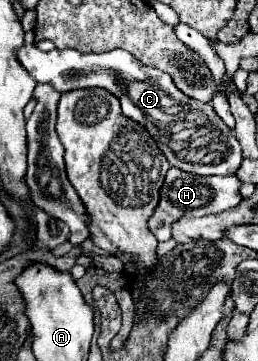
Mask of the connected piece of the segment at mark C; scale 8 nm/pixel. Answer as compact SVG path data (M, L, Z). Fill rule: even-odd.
M26 33L24 45L16 49L16 57L38 83L50 83L60 93L82 87L102 87L114 93L120 99L122 113L148 129L172 167L194 175L234 175L242 163L236 137L216 115L210 103L200 103L186 97L176 89L174 81L164 71L140 65L140 61L128 51L114 49L98 55L84 55L74 49L52 49L44 53L34 45L32 35Z

